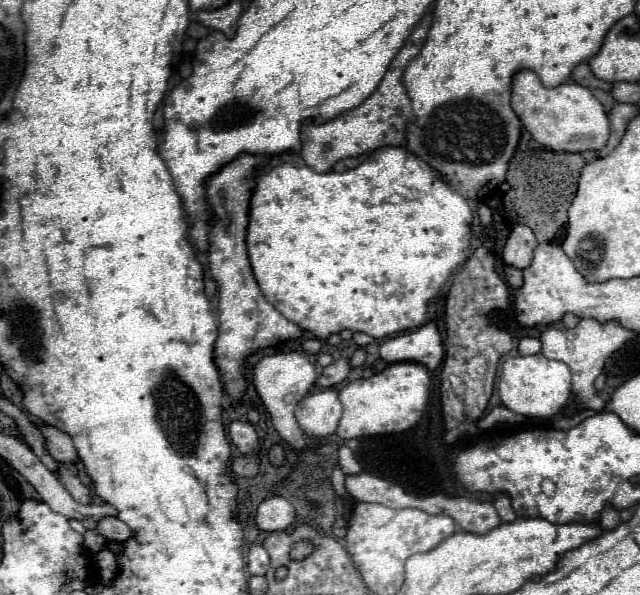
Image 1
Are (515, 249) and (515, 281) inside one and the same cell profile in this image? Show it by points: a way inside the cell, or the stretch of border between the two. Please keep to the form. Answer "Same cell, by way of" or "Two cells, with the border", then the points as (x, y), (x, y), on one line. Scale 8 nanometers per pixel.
Two cells, with the border (502, 264), (513, 266), (514, 268), (519, 268), (521, 271), (523, 271)

